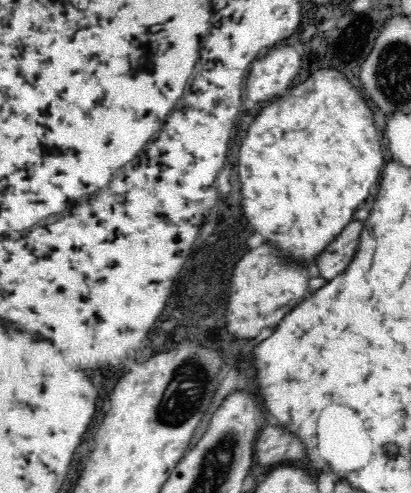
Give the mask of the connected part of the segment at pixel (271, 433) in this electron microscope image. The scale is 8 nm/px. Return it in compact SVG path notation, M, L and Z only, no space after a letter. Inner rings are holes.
M266 426L260 432L254 450L255 470L260 473L268 470L270 465L306 458L302 440L282 426Z

